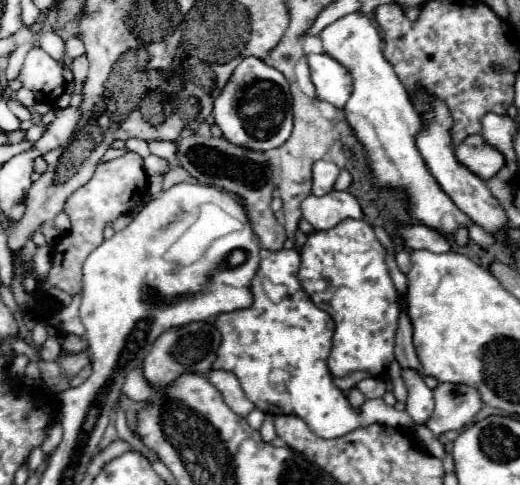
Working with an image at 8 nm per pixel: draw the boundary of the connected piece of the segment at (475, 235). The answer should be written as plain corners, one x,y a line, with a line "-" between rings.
470,224
468,226
468,234
470,234
470,240
476,242
476,244
480,244
480,246
488,246
488,244
492,246
494,244
494,238
492,236
488,238
486,232
480,226
476,226
476,224

